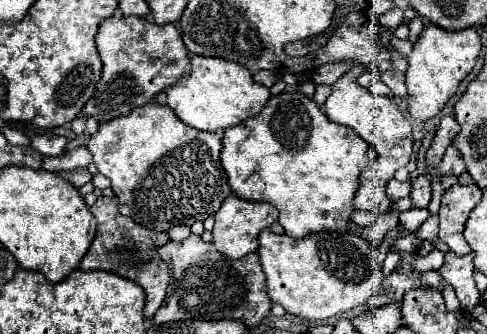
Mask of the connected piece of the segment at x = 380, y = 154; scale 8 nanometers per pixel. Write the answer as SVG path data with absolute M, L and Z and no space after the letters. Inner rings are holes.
M359 64L353 66L341 79L333 83L333 93L325 101L325 115L339 123L351 127L357 135L361 135L375 151L377 159L359 175L359 191L353 199L353 209L367 209L375 215L383 215L391 209L391 201L385 195L385 185L389 179L393 179L395 171L405 167L413 153L413 129L409 125L409 119L401 113L397 103L389 97L375 95L369 89L357 85L355 80L365 72L366 66Z

